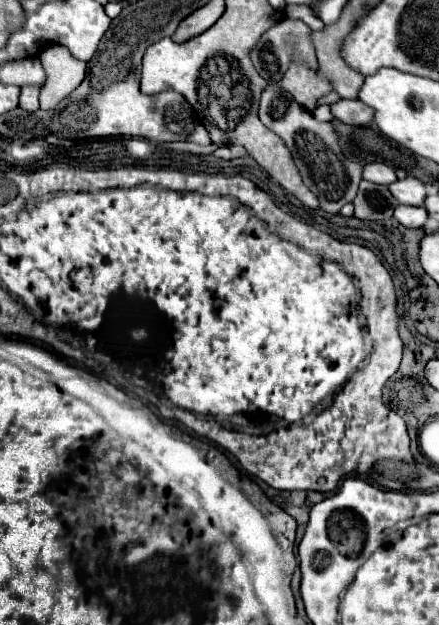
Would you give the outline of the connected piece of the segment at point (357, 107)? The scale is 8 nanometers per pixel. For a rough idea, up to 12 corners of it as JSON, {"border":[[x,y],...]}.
{"border":[[359,99],[331,105],[335,119],[347,125],[369,125],[373,109]]}

